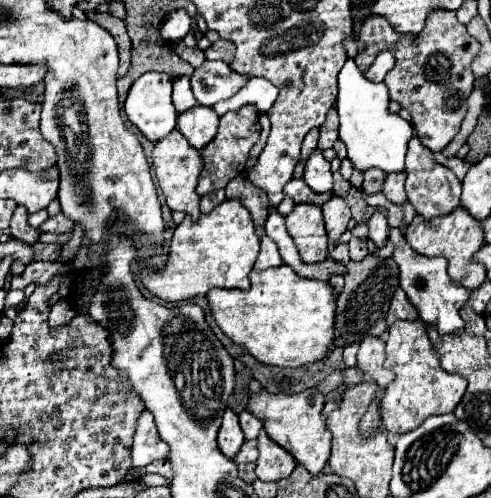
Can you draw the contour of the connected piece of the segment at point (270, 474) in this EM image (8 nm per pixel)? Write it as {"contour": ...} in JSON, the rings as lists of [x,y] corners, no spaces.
{"contour":[[[265,431],[259,433],[257,437],[257,447],[259,447],[259,459],[255,473],[261,481],[277,481],[283,477],[289,477],[291,471],[295,469],[295,457],[279,447],[275,441],[267,437]]]}

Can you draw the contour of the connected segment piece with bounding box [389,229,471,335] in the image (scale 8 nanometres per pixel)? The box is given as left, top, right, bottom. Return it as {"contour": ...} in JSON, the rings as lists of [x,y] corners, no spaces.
{"contour":[[[391,229],[389,239],[395,243],[395,253],[393,259],[395,263],[399,263],[399,285],[401,289],[407,293],[409,301],[417,307],[419,317],[427,323],[427,325],[435,325],[435,329],[439,331],[439,335],[453,335],[461,331],[461,315],[459,311],[467,305],[471,291],[457,287],[449,275],[447,275],[447,261],[443,257],[425,257],[417,251],[413,251],[401,229]]]}

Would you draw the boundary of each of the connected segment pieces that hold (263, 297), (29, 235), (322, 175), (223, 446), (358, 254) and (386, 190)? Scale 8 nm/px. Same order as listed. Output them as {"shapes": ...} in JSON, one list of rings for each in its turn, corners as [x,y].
{"shapes":[[[[281,265],[277,269],[265,269],[265,271],[251,271],[249,275],[251,289],[213,289],[207,293],[211,313],[221,327],[221,331],[233,341],[243,345],[257,361],[279,365],[279,367],[301,367],[307,363],[315,363],[323,359],[331,347],[333,347],[333,323],[335,323],[335,287],[327,281],[313,281],[307,277],[297,275],[291,267]]],[[[17,207],[15,209],[15,213],[13,213],[13,219],[11,219],[11,237],[15,237],[15,239],[19,239],[19,241],[23,241],[23,243],[37,243],[39,241],[39,229],[33,229],[33,227],[29,227],[29,223],[27,223],[27,209],[25,207]]],[[[315,149],[305,159],[303,179],[313,191],[331,191],[333,189],[333,177],[329,171],[329,161],[325,161],[325,157],[321,155],[319,149]]],[[[227,409],[225,415],[223,415],[223,425],[219,429],[219,437],[217,439],[219,439],[219,449],[229,459],[233,459],[237,455],[239,447],[245,441],[243,439],[243,431],[239,427],[239,419],[237,419],[237,415],[231,409]]],[[[353,237],[353,239],[349,241],[349,257],[351,257],[353,261],[361,261],[367,253],[369,253],[369,251],[367,251],[367,239],[357,239],[357,237]]],[[[403,171],[387,173],[387,179],[383,181],[383,195],[395,205],[401,205],[407,199],[403,183],[405,183],[405,173]]]]}

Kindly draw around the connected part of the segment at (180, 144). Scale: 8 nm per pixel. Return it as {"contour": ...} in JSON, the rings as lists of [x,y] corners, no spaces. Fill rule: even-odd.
{"contour":[[[177,129],[171,131],[165,139],[157,141],[153,147],[153,169],[157,175],[159,187],[165,195],[165,203],[169,205],[171,211],[183,211],[183,213],[191,215],[195,221],[199,219],[199,195],[195,193],[195,187],[197,187],[201,167],[203,167],[201,153],[195,151],[187,143],[183,133],[179,133]]]}

